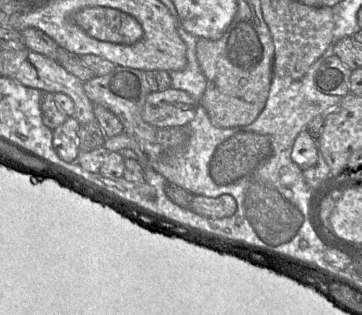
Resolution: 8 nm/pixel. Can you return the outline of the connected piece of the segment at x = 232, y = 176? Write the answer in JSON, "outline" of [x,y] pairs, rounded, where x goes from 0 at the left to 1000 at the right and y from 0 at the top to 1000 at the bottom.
{"outline":[[[663,419],[599,460],[580,514],[580,556],[605,587],[691,562],[746,502],[751,441],[735,425]]]}

